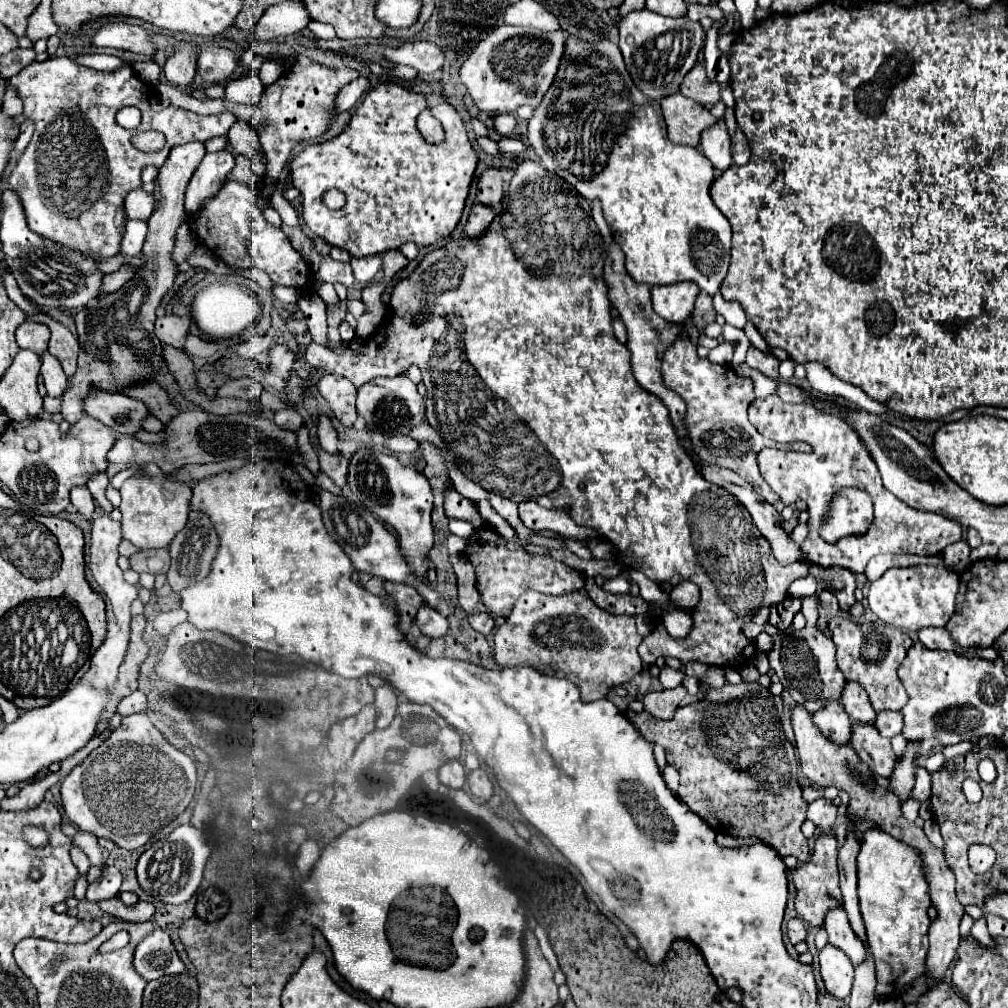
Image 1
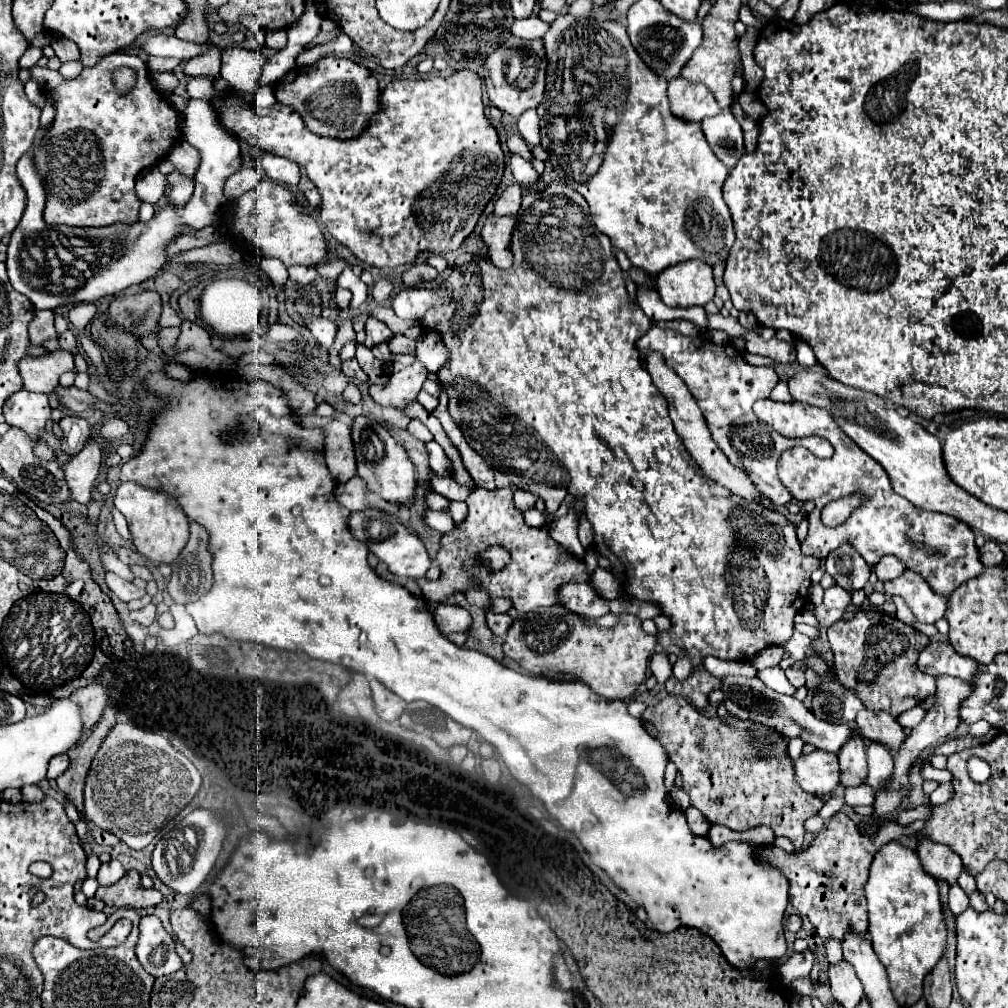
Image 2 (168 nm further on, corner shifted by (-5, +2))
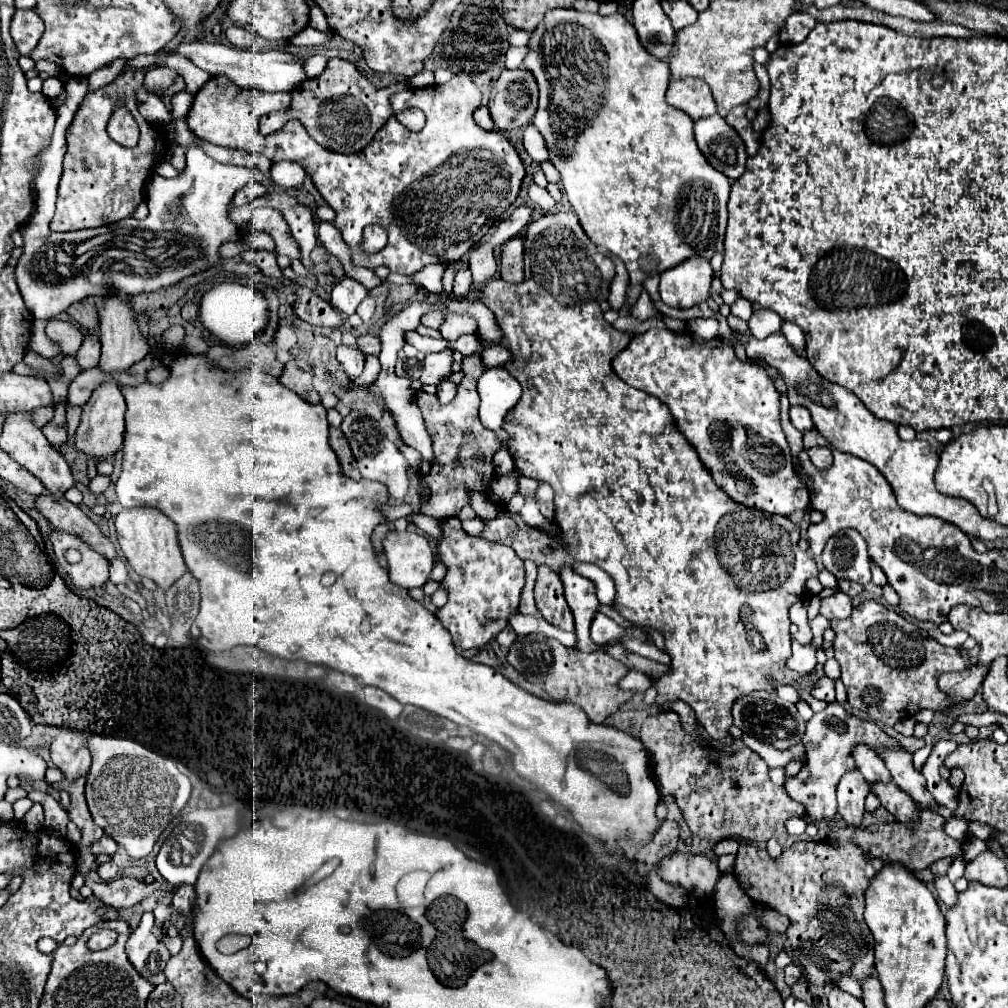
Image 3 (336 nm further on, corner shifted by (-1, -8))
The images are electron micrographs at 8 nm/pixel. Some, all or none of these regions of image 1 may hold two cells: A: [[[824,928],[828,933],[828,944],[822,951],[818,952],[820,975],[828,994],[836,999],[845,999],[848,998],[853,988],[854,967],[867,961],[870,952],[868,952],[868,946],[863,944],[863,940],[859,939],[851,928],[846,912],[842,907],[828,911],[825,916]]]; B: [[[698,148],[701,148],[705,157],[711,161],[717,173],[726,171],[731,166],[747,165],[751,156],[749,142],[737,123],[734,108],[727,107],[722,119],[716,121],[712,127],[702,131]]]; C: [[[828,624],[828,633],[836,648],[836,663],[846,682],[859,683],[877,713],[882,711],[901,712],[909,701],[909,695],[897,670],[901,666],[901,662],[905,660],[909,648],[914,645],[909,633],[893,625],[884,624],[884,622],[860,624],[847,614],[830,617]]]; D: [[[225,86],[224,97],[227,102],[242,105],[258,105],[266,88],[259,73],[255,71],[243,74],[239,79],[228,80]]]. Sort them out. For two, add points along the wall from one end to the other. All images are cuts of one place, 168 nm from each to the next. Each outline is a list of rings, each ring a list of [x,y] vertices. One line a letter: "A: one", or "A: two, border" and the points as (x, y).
A: two, border (828, 944), (832, 944), (839, 949), (849, 959), (853, 967)
B: two, border (724, 117), (731, 137), (731, 157), (734, 165)
C: one
D: one

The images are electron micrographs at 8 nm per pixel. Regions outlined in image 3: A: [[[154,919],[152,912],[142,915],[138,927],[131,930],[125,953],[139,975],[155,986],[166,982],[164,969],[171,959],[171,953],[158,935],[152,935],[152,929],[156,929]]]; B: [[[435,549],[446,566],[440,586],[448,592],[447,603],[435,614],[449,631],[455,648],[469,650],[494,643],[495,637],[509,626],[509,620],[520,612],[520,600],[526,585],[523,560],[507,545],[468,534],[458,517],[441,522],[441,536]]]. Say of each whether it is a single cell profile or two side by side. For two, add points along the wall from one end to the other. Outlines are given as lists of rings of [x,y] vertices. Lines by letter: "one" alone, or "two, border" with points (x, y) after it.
A: one
B: one

